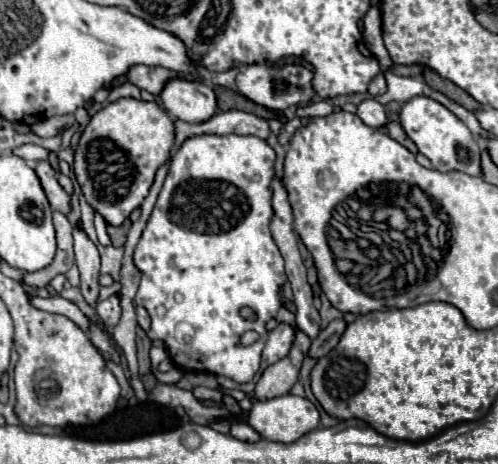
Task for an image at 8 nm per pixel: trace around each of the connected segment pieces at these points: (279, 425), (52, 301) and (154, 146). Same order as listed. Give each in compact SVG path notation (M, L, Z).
M284 394L254 402L248 412L248 424L270 442L296 442L300 436L318 428L320 414L310 400Z
M30 296L32 304L44 312L52 312L52 314L62 314L68 316L72 322L76 322L83 331L89 329L89 319L78 310L76 304L72 304L70 300L64 300L62 296L52 296L52 298L38 298L38 296Z
M120 98L98 110L86 124L74 150L74 174L86 202L100 212L110 226L122 226L134 208L142 204L154 182L154 174L172 150L172 120L156 102Z

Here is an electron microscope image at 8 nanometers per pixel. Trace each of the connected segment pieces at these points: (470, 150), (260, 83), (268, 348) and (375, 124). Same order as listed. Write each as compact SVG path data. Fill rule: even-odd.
M414 96L402 104L400 124L408 138L418 146L418 150L434 164L440 172L464 172L470 176L480 176L480 148L470 134L470 130L440 102L428 96Z
M252 64L238 72L236 84L238 90L252 102L268 108L268 110L286 110L288 106L308 104L314 96L312 90L312 70L300 64L285 65L284 68L272 68L268 64Z
M278 324L278 326L268 334L268 342L266 342L264 354L262 354L260 372L262 372L266 366L282 360L282 358L290 352L292 340L294 340L294 328L288 326L288 324Z
M368 98L368 100L362 100L358 104L358 112L360 120L372 128L380 128L386 124L386 114L384 114L384 108L382 104L378 104L374 98Z

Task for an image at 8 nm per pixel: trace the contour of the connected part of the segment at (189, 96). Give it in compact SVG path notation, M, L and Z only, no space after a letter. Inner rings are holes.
M170 78L160 92L164 108L184 122L204 122L216 112L216 96L202 80Z

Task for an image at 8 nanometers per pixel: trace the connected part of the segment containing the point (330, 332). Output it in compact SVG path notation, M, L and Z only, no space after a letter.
M340 318L340 320L332 320L314 340L312 340L312 346L310 346L310 356L312 358L320 358L320 356L326 356L340 340L342 332L346 328L346 322Z

